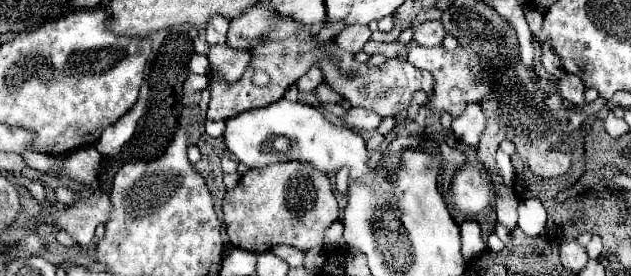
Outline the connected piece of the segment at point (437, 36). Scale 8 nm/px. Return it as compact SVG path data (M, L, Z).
M439 20L419 24L413 34L413 42L417 42L419 46L441 46L443 38L445 38L445 30L441 28Z

